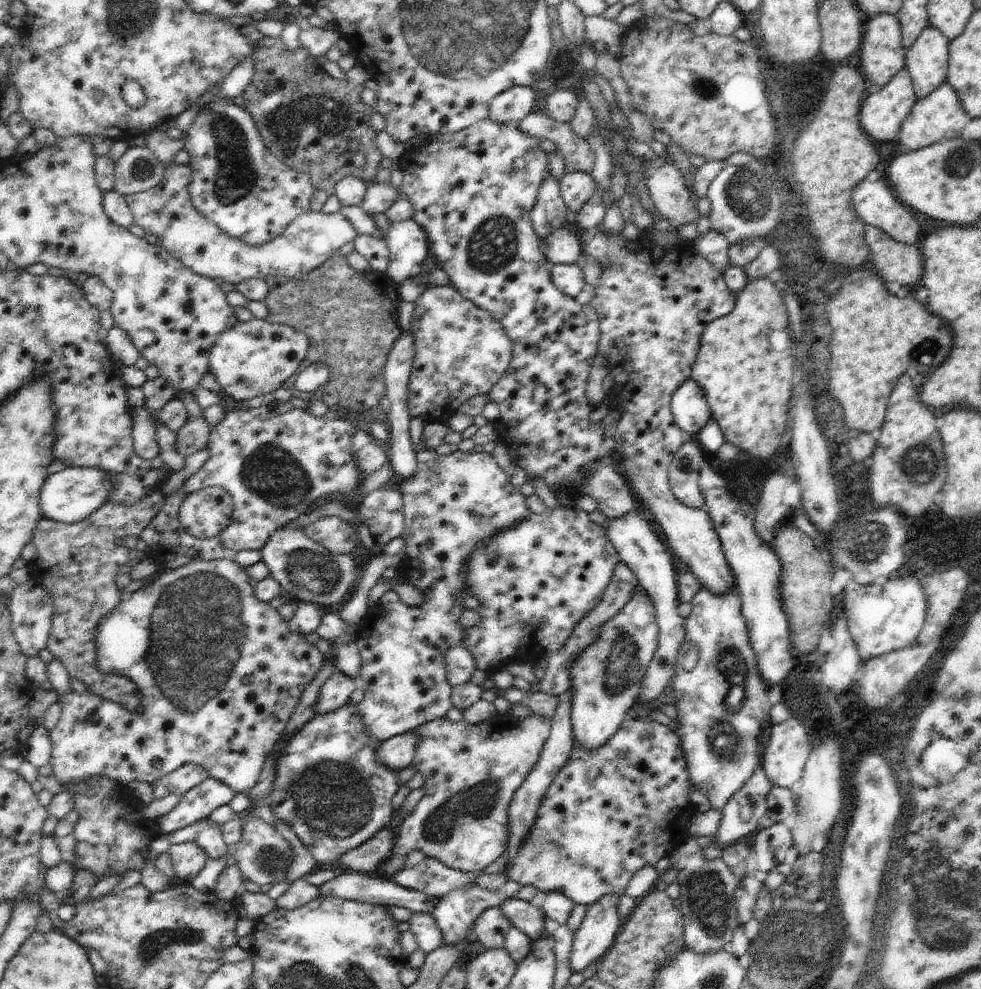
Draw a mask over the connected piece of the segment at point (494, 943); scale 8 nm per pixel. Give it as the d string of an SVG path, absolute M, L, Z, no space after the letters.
M489 908L481 912L473 924L473 938L479 940L487 950L503 948L505 936L513 924L505 916L505 912L497 908Z

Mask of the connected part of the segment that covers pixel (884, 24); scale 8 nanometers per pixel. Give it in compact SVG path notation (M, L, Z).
M875 16L863 24L859 70L867 80L883 88L905 66L905 52L897 16Z

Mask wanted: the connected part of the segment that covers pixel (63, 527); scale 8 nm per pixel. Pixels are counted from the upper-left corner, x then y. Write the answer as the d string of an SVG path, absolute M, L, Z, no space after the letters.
M155 490L133 506L107 502L81 524L67 524L43 518L41 524L37 524L37 532L33 538L33 544L37 548L35 564L47 566L41 568L41 582L55 600L53 630L47 648L53 650L57 660L67 666L69 674L75 680L83 682L89 692L113 700L129 708L131 712L143 704L143 692L127 676L103 674L97 668L97 636L105 618L109 618L127 600L127 596L121 594L123 590L117 586L117 576L121 574L119 570L131 560L131 550L127 546L119 546L117 540L123 536L141 536L151 526L151 522L155 522L157 512L163 506L165 496L161 494L161 490Z

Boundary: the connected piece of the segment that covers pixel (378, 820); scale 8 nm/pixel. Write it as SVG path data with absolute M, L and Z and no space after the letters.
M345 704L337 712L329 712L325 716L313 716L283 748L283 754L275 764L275 780L271 786L271 794L267 802L275 816L281 816L285 824L291 826L295 836L303 842L303 846L311 852L317 864L333 864L337 860L363 846L369 838L373 838L379 830L387 828L393 820L393 794L397 792L397 774L389 768L383 768L375 760L375 750L381 744L375 744L371 736L367 736L367 728L359 720L357 706Z

